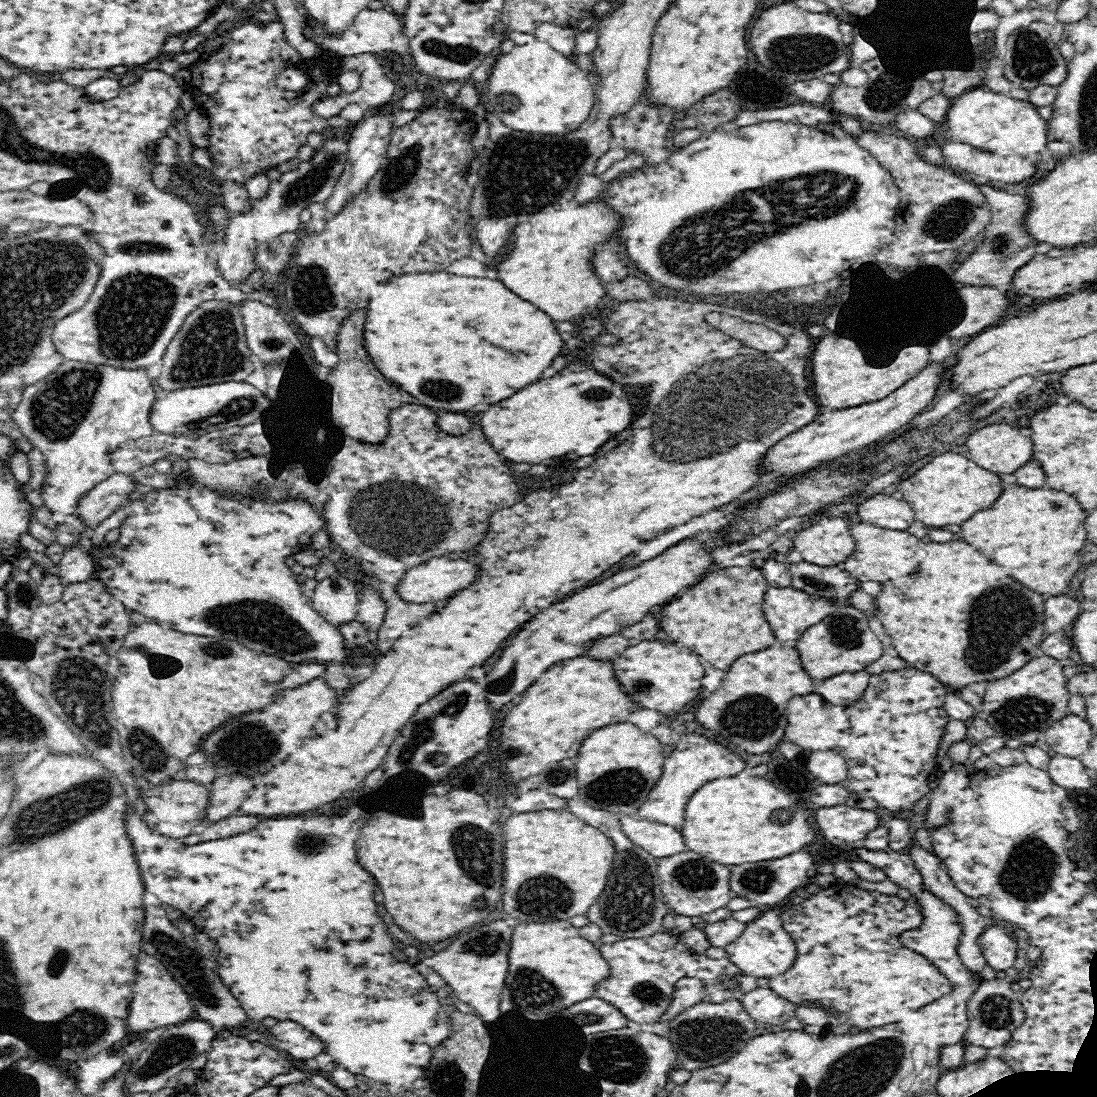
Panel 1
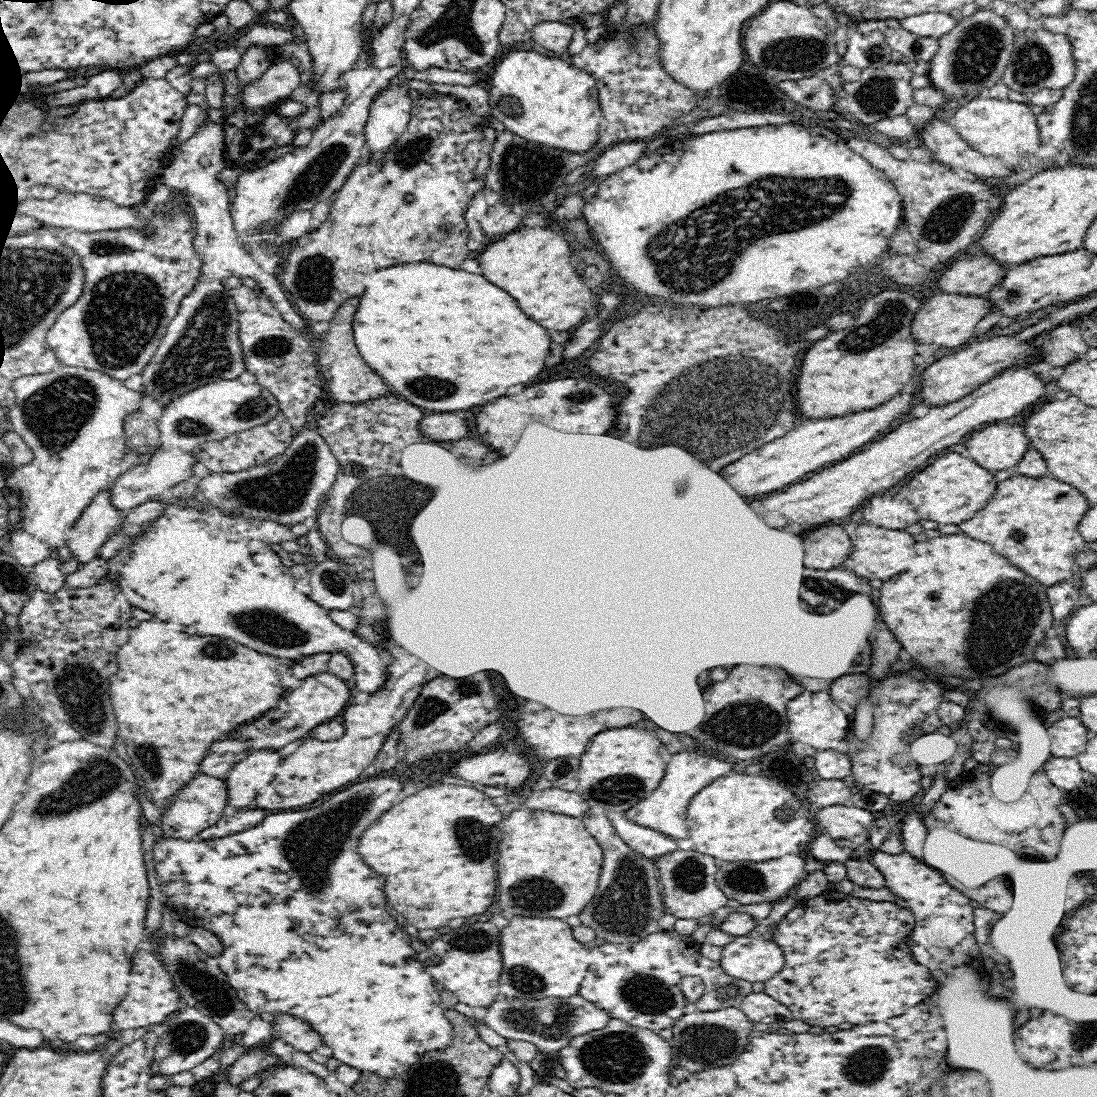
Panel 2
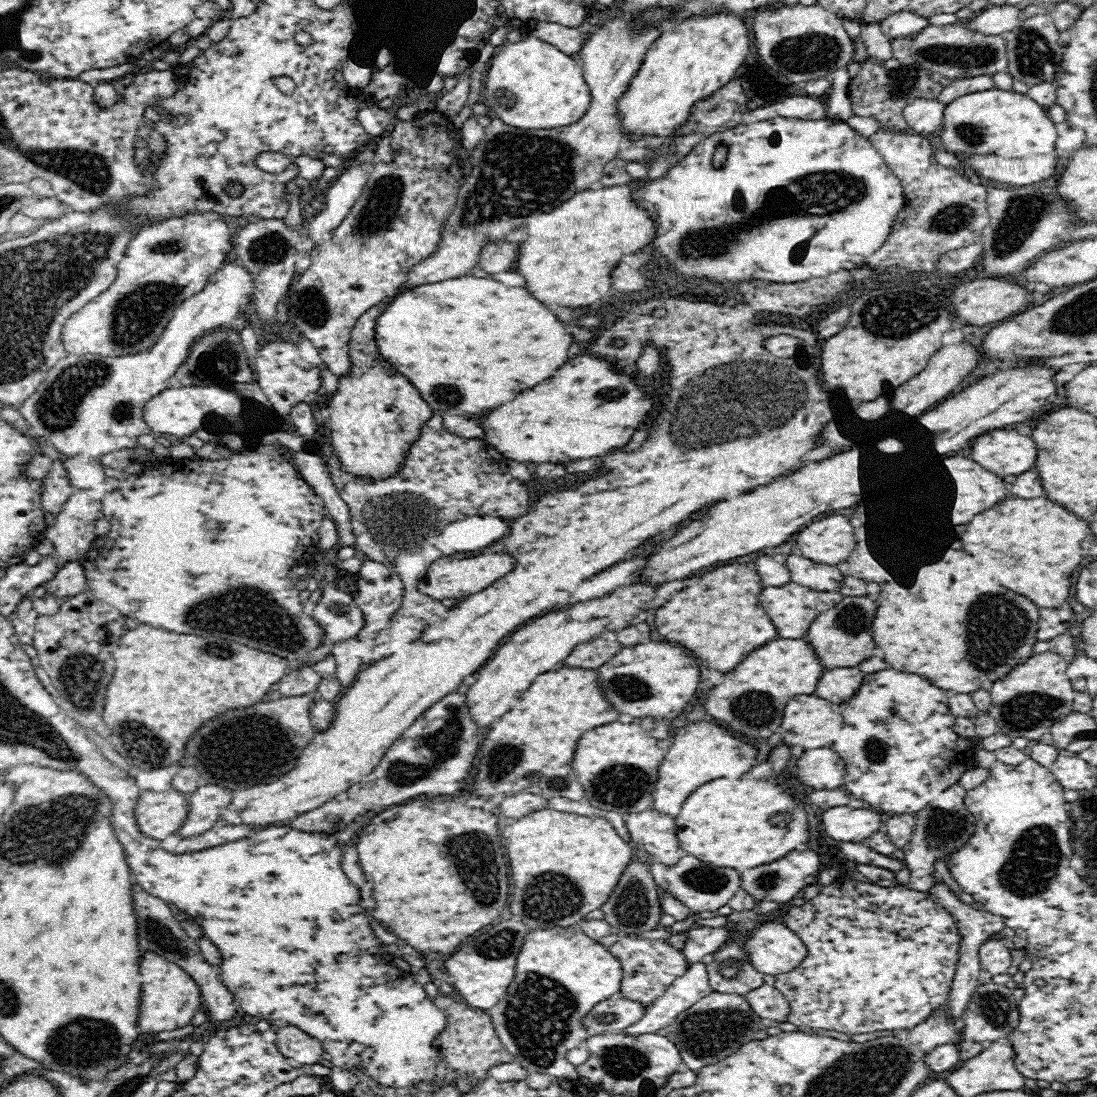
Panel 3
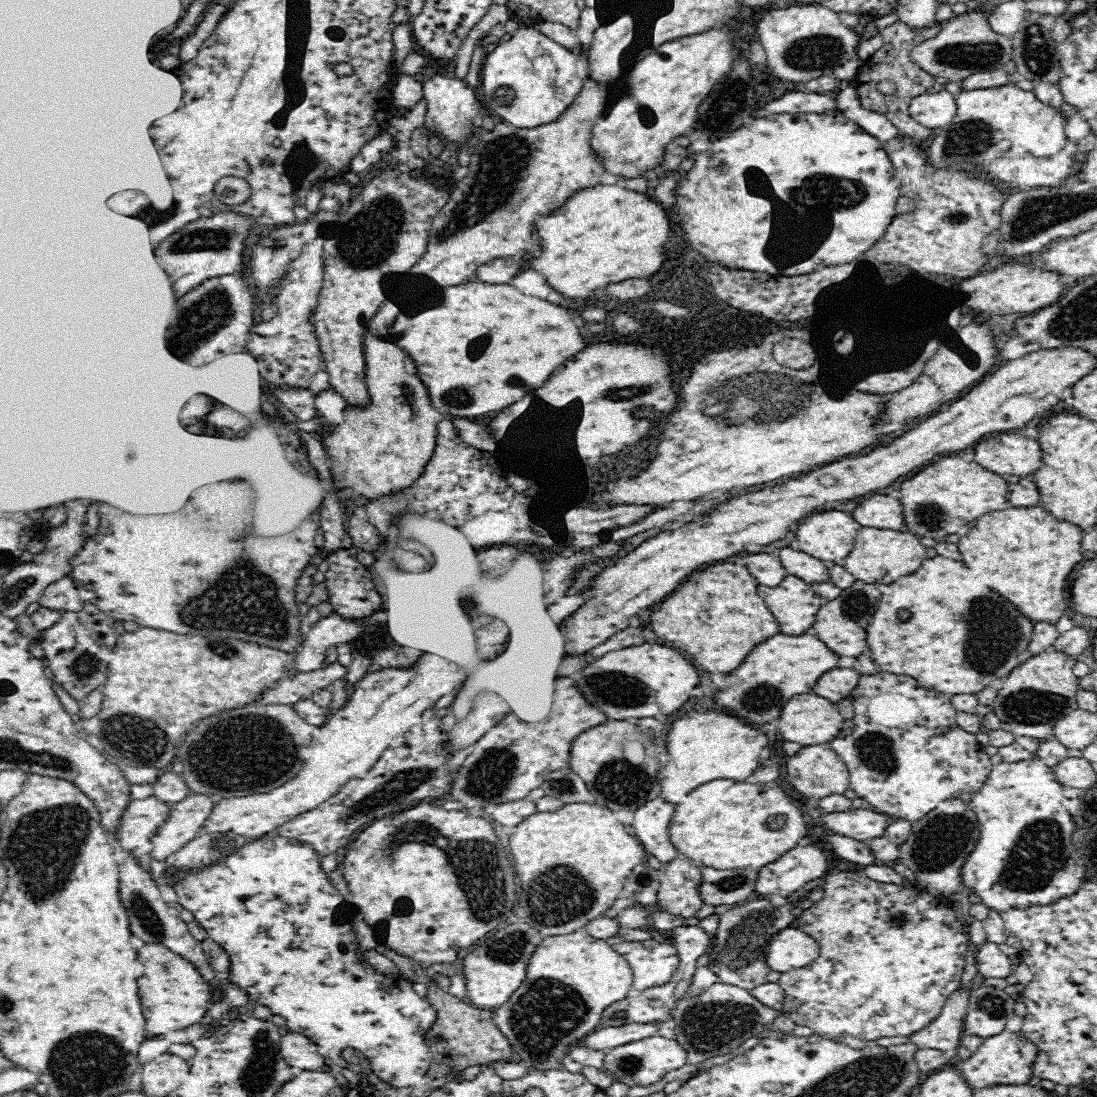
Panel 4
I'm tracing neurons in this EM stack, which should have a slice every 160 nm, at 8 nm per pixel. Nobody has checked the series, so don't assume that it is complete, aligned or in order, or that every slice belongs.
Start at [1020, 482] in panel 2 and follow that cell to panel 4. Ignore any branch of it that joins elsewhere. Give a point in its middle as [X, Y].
[1023, 553]

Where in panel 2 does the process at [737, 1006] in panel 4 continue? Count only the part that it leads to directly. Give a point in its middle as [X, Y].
[707, 1040]

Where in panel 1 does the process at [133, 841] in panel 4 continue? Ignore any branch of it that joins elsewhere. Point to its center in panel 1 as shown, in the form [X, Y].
[181, 806]

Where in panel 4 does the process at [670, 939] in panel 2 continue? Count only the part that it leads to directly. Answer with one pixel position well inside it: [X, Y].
[654, 963]

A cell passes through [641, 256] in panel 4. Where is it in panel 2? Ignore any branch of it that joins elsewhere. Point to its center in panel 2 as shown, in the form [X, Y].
[534, 265]

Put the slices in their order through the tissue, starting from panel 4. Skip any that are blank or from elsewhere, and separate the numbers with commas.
4, 3, 1, 2

